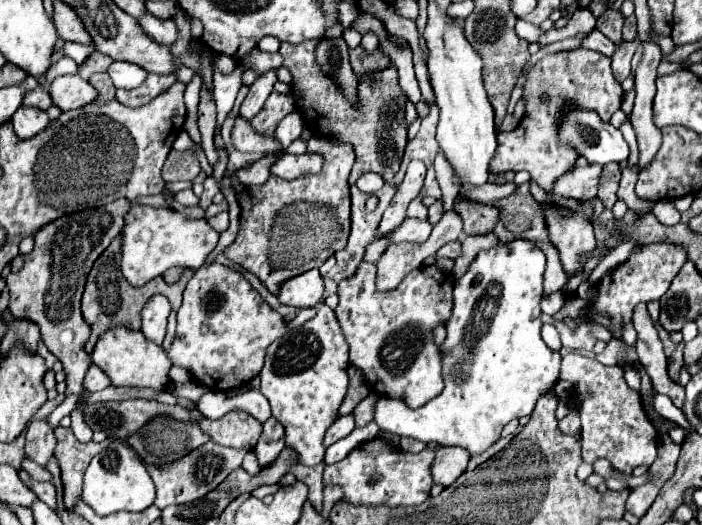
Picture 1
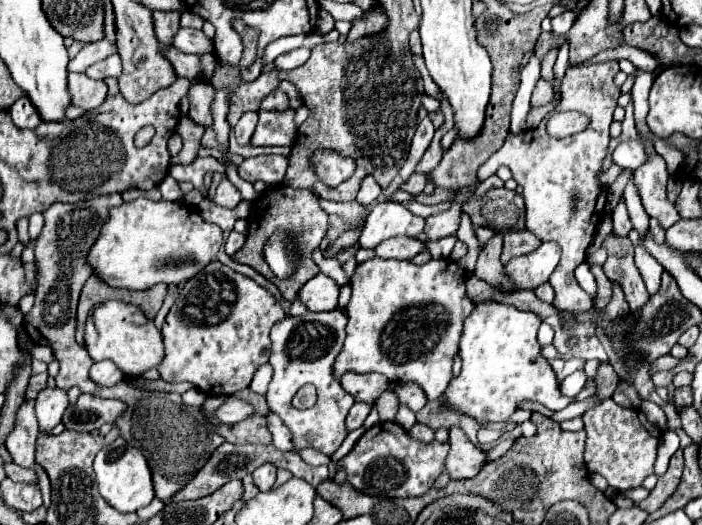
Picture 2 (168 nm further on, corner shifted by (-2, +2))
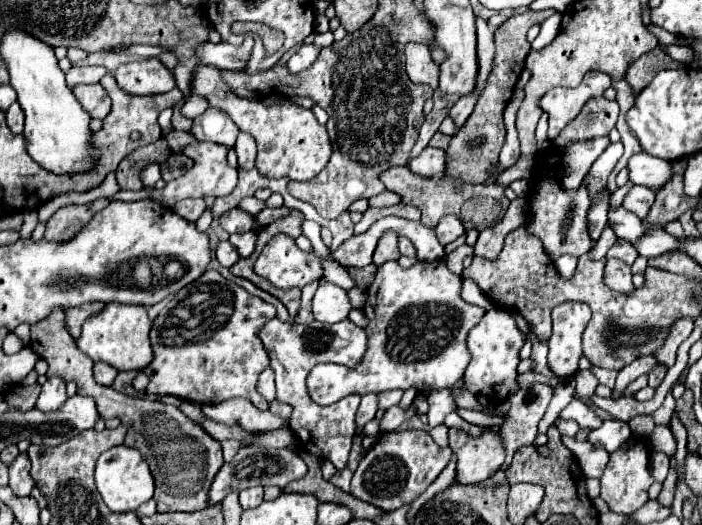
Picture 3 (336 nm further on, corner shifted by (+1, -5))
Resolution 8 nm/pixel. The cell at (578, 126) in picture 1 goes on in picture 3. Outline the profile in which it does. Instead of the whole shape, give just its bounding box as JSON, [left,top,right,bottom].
[629,151,671,189]

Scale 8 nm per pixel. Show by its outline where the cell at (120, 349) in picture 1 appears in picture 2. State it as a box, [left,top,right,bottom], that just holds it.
[86,300,164,376]

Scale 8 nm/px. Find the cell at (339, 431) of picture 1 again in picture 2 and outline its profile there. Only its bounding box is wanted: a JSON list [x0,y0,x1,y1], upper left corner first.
[346,402,370,432]

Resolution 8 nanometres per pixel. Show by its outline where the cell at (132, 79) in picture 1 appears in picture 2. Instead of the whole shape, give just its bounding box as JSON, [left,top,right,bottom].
[86,54,122,80]

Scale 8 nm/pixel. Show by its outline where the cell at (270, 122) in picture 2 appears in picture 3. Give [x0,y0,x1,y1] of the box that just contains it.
[191,65,331,181]

